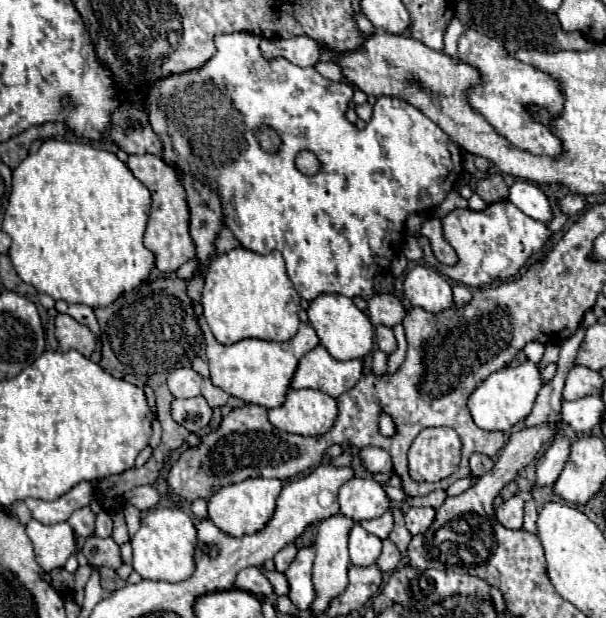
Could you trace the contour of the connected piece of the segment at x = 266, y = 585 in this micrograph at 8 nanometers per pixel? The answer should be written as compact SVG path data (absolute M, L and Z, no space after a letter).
M245 568L237 574L235 586L241 590L247 590L251 594L257 596L271 596L273 594L273 586L271 582L263 576L263 572L259 568Z

